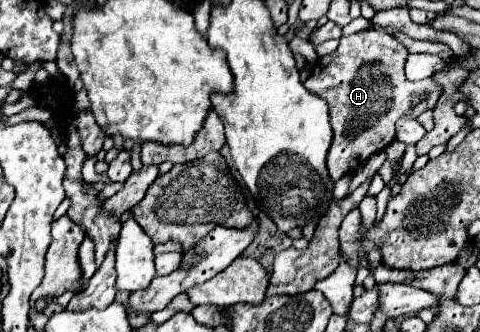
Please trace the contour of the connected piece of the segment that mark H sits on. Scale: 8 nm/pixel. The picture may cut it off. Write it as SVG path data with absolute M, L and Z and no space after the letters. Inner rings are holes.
M359 31L351 37L341 37L337 51L325 55L313 67L305 87L323 97L329 105L331 125L333 125L333 143L327 153L327 171L333 181L341 179L349 171L357 169L371 155L383 151L395 139L395 123L403 115L421 115L435 107L437 99L443 93L443 87L433 79L423 79L409 83L405 77L405 57L409 51L385 31ZM427 89L431 99L411 107L411 93Z

